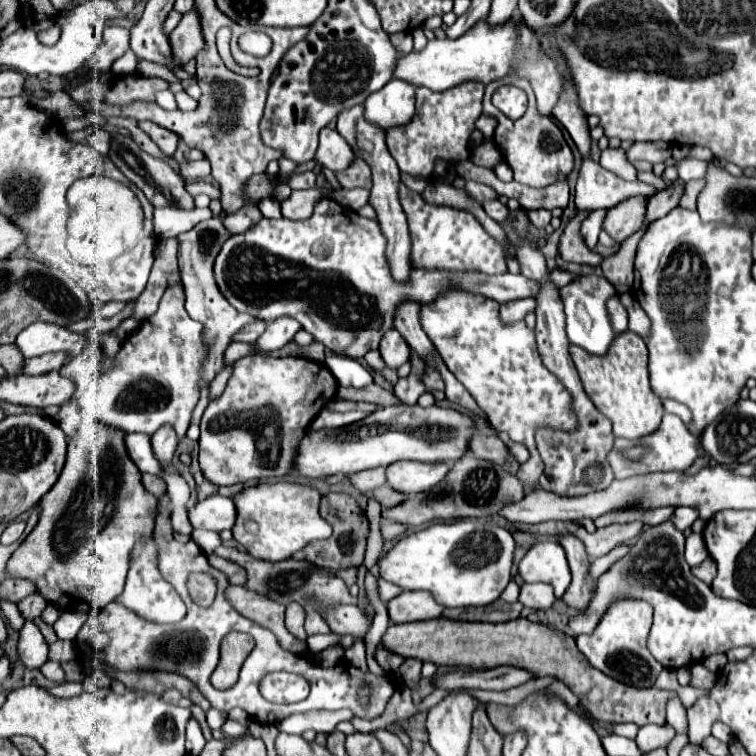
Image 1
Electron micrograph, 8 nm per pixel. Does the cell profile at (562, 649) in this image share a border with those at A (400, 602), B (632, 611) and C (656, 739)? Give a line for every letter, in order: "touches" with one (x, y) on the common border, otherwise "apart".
A: touches (416, 621)
B: touches (604, 672)
C: touches (653, 723)

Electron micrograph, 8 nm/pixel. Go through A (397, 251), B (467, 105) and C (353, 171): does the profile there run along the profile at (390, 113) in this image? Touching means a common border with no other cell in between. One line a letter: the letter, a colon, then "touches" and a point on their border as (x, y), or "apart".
A: touches (371, 120)
B: touches (410, 117)
C: apart

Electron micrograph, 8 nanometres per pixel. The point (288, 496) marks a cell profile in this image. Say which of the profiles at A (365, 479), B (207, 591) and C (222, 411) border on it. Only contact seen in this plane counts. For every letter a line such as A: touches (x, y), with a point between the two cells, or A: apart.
A: apart
B: apart
C: touches (264, 481)

